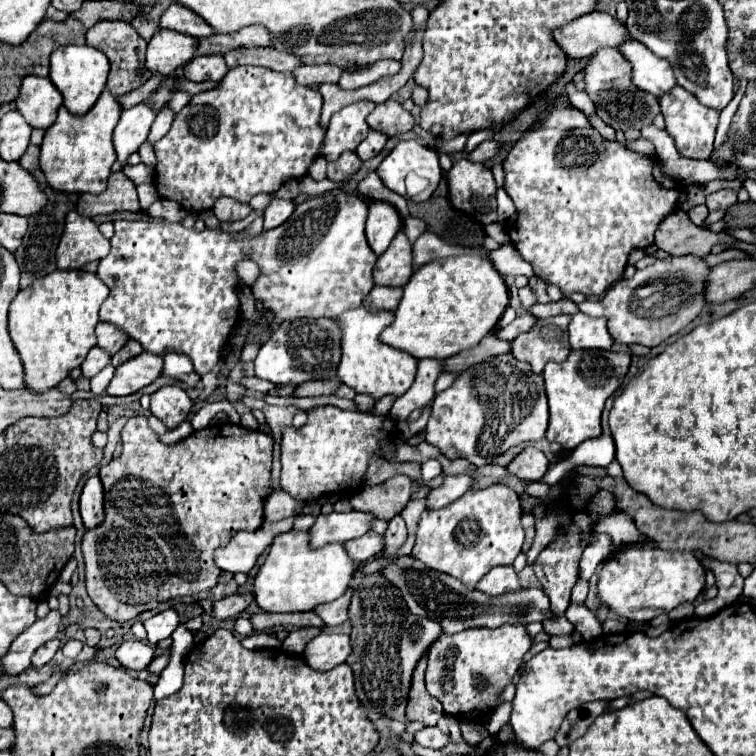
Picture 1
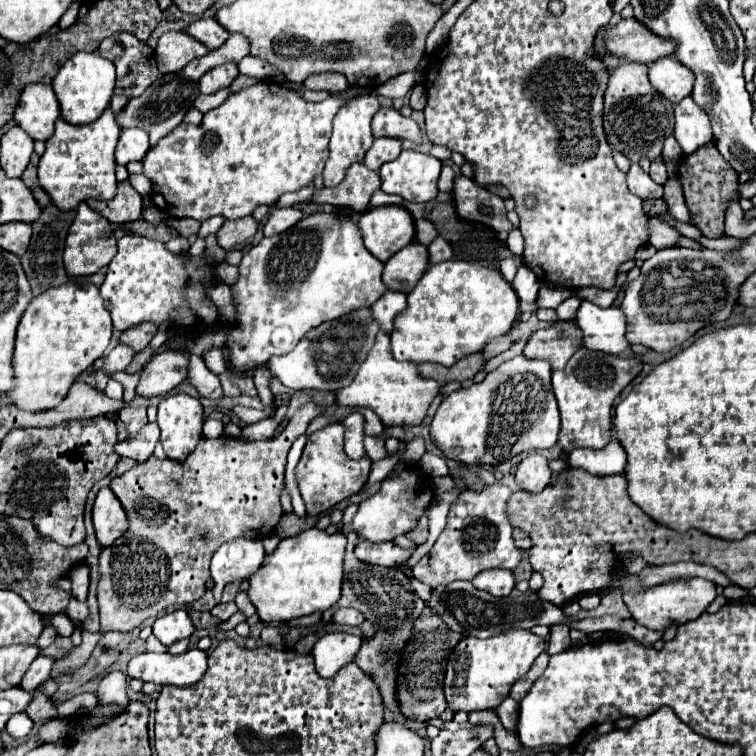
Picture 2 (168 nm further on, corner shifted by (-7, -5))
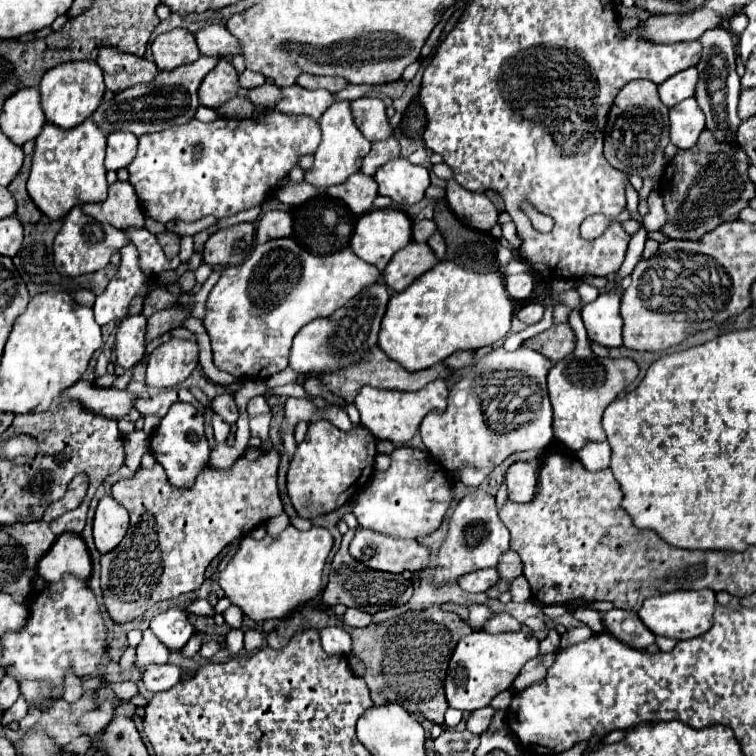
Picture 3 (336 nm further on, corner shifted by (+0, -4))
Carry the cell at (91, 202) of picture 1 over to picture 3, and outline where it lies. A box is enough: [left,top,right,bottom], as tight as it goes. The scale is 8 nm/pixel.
[83,180,143,228]

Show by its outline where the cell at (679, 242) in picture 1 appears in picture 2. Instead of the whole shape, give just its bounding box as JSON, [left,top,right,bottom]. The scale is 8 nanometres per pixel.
[648,217,680,249]

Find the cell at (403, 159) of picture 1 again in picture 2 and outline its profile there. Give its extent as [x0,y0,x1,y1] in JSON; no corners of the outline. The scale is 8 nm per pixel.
[380,151,442,203]

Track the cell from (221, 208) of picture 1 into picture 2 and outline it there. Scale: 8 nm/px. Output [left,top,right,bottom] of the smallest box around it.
[216,217,258,251]

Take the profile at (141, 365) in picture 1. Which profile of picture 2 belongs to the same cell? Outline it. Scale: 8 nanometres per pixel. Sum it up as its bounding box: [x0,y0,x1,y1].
[136,349,190,397]

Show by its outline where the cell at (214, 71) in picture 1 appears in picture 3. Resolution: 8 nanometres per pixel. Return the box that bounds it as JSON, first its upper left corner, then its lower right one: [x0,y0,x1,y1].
[199,58,239,108]

